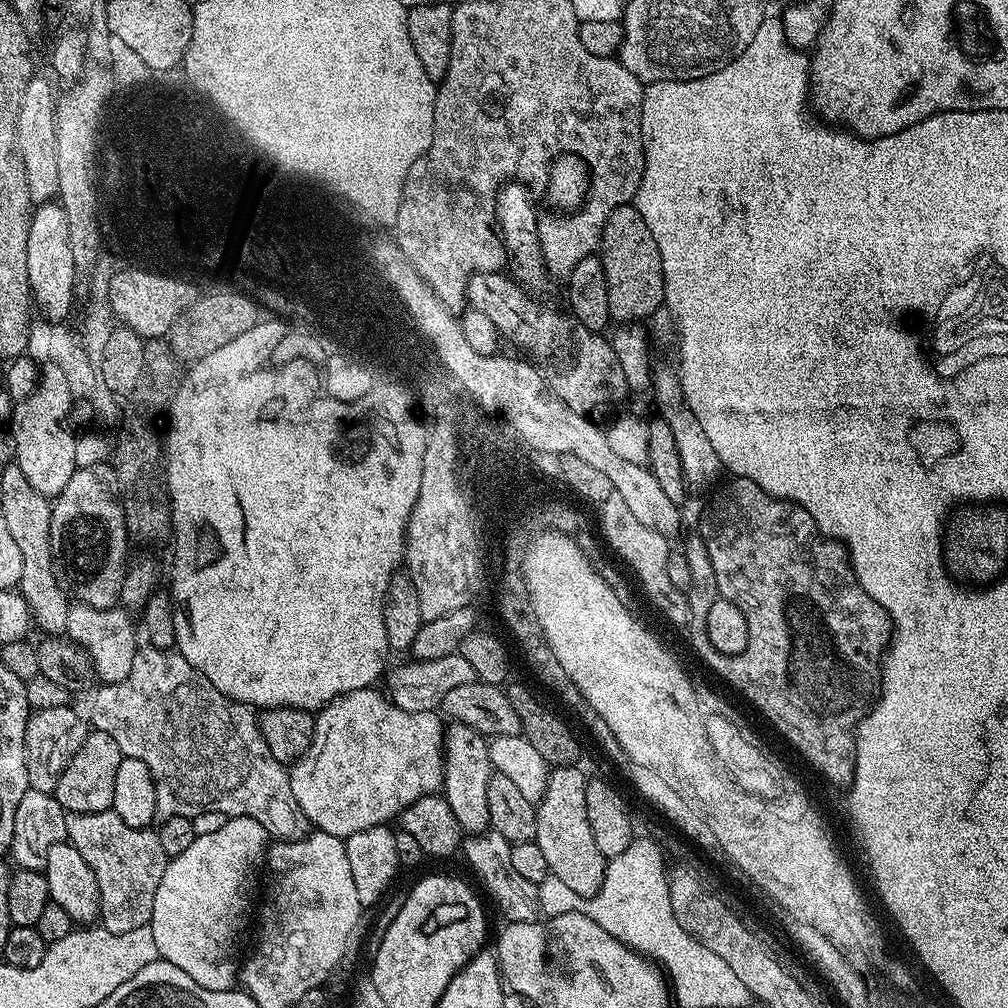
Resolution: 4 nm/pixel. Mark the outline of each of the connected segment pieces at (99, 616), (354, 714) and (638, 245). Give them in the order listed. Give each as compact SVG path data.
M73 603L68 609L68 617L66 618L66 636L73 644L84 649L88 653L88 657L92 660L92 671L97 677L101 676L104 684L117 684L122 682L122 678L126 678L126 674L130 674L130 666L134 666L134 654L138 647L136 641L136 632L138 636L138 628L132 625L132 620L127 611L119 606L110 608L91 608L85 604Z
M375 687L363 688L348 692L345 696L339 696L331 704L321 708L316 716L316 732L312 736L310 746L306 754L297 758L295 764L291 765L288 777L290 778L290 790L294 790L294 798L298 806L302 806L302 814L306 814L309 825L313 829L334 834L341 838L347 838L358 834L358 830L370 830L379 824L387 825L395 821L401 812L423 796L430 796L441 791L444 783L444 729L445 725L440 724L441 717L435 711L430 712L411 712L402 710L388 699L383 691L376 692Z
M635 203L618 206L610 218L606 218L598 255L606 274L606 290L613 321L644 322L640 320L661 311L664 303L662 254L658 254L654 234L650 234L646 222L642 222L642 214L638 214Z

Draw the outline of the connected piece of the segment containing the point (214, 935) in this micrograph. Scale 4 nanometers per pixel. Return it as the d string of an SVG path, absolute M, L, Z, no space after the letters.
M233 816L217 831L197 836L194 842L190 842L189 848L182 850L182 854L171 857L162 874L162 882L158 882L150 925L154 946L158 946L161 960L178 966L178 970L186 970L186 974L190 974L198 986L206 986L206 990L226 992L237 987L236 923L240 920L240 891L248 875L255 870L256 863L265 859L269 844L270 837L262 822L245 816Z

